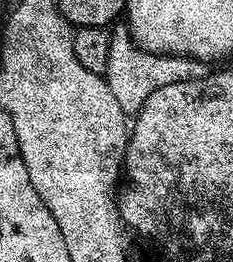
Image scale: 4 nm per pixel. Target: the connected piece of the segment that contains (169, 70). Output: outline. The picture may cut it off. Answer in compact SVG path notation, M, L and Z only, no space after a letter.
M126 24L116 25L110 31L110 35L109 60L105 77L109 84L109 92L113 92L117 104L121 104L123 113L128 116L138 114L145 100L149 100L149 96L153 96L153 92L157 92L159 88L185 80L197 80L209 72L209 66L187 54L154 54L149 50L142 50L132 38L131 29Z

